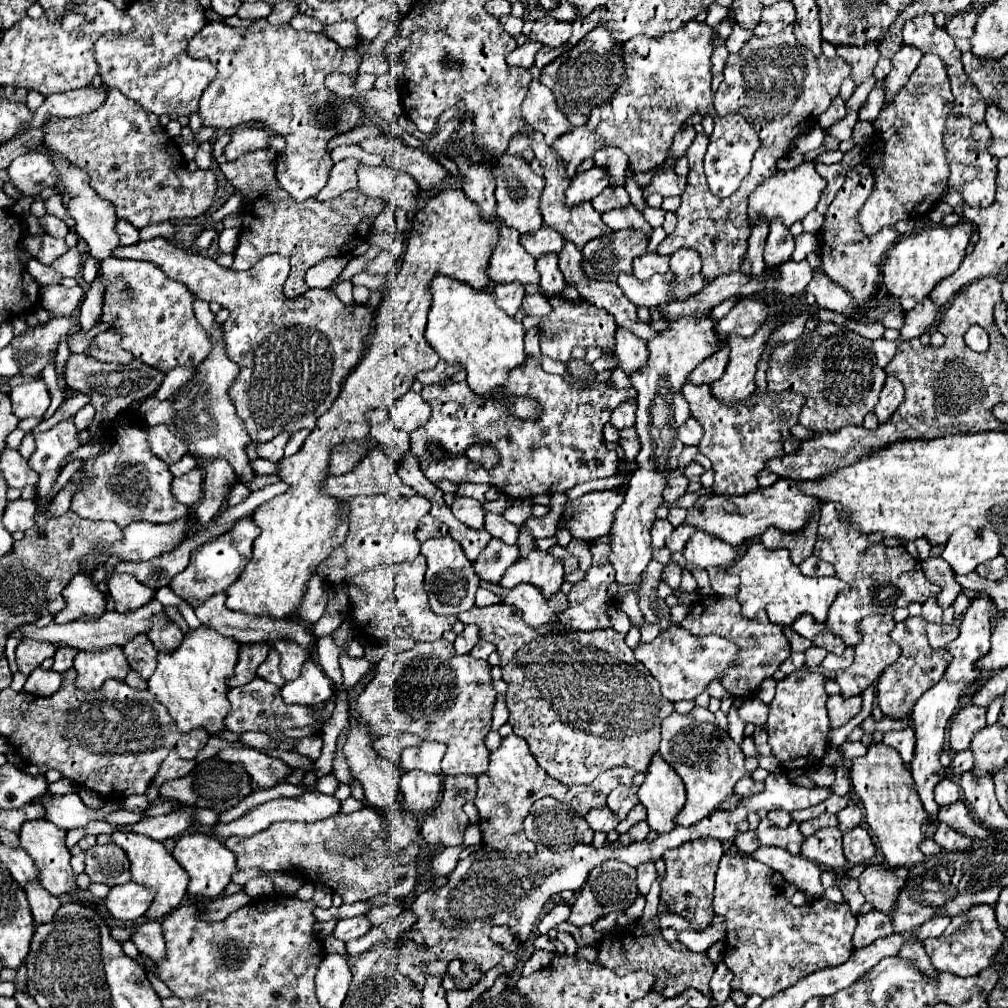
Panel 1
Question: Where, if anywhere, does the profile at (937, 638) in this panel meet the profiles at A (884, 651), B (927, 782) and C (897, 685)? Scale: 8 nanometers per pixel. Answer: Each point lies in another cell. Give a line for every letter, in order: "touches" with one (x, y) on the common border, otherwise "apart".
A: apart
B: touches (956, 637)
C: touches (928, 639)

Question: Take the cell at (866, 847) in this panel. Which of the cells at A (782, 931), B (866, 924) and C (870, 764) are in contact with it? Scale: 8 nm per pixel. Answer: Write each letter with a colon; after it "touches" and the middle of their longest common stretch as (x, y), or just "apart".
A: apart
B: apart
C: touches (867, 827)

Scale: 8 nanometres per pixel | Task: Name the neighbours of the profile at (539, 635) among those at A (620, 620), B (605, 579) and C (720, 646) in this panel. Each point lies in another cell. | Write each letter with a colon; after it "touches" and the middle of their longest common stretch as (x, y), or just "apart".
A: touches (617, 630)
B: touches (582, 630)
C: touches (652, 676)

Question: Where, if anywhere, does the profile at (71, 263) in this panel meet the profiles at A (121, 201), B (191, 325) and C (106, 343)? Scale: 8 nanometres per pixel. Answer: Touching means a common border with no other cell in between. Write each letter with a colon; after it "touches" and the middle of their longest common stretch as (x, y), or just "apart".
A: apart
B: apart
C: apart

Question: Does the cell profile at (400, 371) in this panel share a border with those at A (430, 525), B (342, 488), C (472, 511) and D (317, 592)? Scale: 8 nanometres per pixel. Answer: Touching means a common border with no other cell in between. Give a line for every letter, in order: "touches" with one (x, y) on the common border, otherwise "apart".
A: apart
B: touches (326, 493)
C: apart
D: touches (304, 593)

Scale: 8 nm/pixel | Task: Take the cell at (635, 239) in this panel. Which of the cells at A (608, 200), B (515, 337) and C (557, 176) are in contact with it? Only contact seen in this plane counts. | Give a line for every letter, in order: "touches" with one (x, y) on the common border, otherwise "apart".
A: apart
B: apart
C: touches (596, 237)

